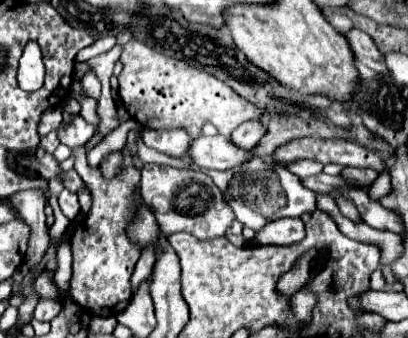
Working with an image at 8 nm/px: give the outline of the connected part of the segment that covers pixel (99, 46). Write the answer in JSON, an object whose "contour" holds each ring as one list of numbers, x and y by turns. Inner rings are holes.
{"contour":[[108,35,108,37,102,37,102,39,94,41,92,45,84,47,82,51,78,51,76,59,78,59,78,61,88,61,90,57,94,57,94,55,100,55,100,53,104,53,104,51,112,49,114,45,116,45,116,37,114,37,114,35]]}

